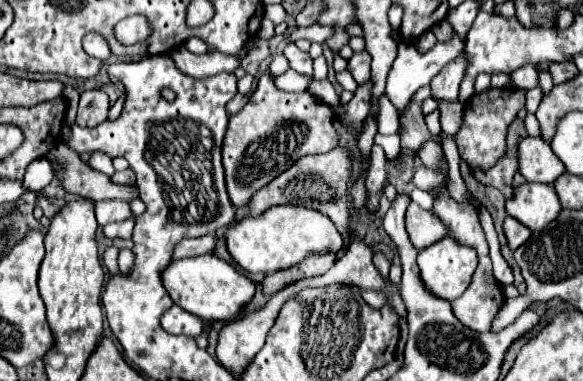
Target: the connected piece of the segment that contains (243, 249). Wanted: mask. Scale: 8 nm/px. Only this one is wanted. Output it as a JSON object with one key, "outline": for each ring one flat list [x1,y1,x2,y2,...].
{"outline":[[283,204,267,208,267,212,261,212,255,218,247,216,237,224,231,224,225,232,225,244,229,254,241,268,251,274,267,274,299,264,311,254,339,252,343,248,343,238,337,232,335,224,321,212,303,206]]}

